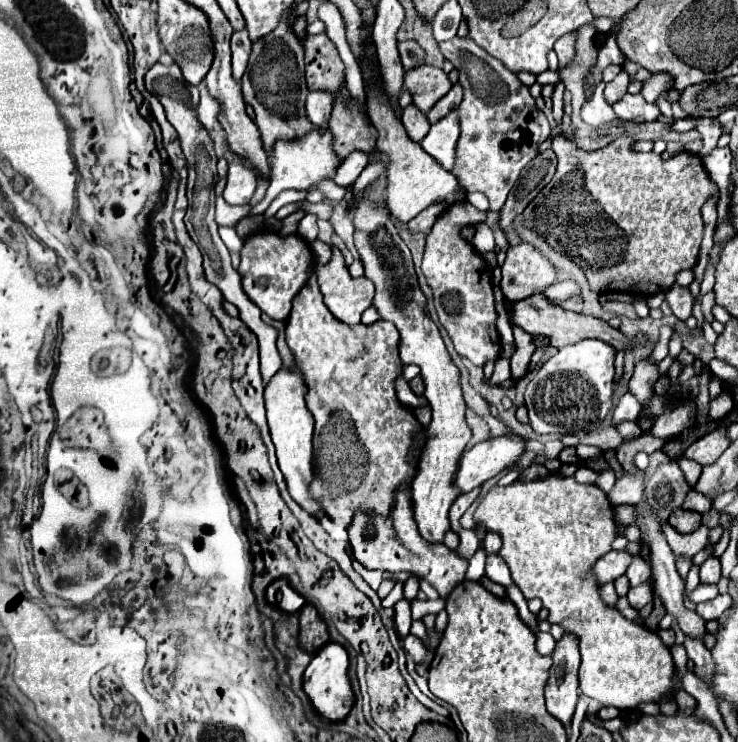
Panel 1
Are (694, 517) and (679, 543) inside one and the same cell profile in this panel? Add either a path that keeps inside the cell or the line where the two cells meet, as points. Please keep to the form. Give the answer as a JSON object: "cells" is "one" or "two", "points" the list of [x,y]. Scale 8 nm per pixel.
{"cells":"two","points":[[666,520],[680,534],[691,534],[701,525]]}

